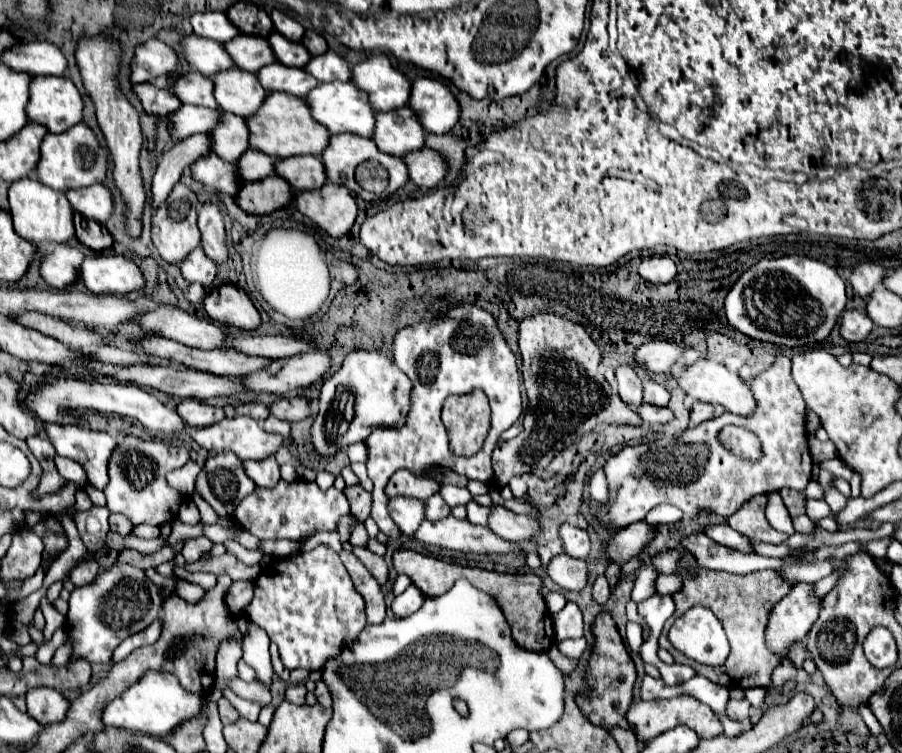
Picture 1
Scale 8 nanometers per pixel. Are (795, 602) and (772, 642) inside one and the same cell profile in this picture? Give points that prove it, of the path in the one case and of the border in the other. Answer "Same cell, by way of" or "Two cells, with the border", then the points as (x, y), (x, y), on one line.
Same cell, by way of (788, 624)

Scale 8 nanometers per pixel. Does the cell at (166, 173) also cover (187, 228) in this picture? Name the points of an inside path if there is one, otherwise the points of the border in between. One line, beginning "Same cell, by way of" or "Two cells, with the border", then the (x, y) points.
Two cells, with the border (154, 211), (158, 211), (159, 206), (163, 205), (163, 202), (167, 200), (169, 194), (173, 191), (173, 188), (180, 182)

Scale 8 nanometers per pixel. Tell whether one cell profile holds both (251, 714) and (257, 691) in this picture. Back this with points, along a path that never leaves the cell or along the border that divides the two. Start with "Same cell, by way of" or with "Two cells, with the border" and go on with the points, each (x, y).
Two cells, with the border (230, 689), (236, 695), (239, 695), (241, 698), (246, 698), (247, 700), (257, 702), (257, 704), (260, 704), (262, 707)

